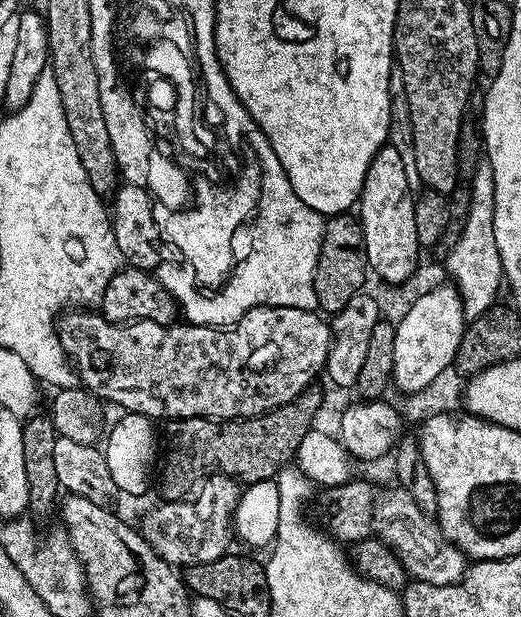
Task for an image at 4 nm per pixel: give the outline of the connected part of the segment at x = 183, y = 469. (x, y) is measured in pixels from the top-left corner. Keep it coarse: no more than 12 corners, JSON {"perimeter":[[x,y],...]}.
{"perimeter":[[321,388],[259,417],[167,420],[159,498],[182,480],[277,478],[314,428]]}

